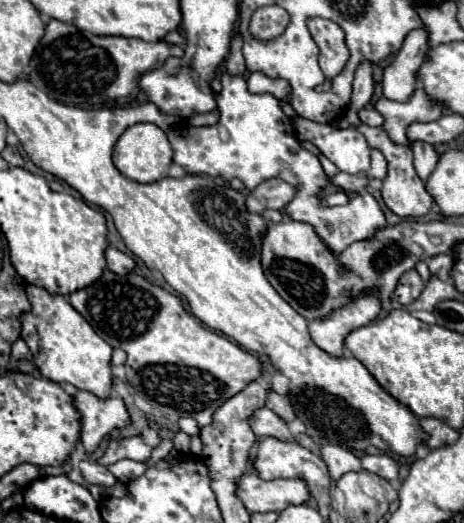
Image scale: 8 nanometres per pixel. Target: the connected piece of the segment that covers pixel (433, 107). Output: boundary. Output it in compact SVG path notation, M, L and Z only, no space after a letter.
M420 86L412 94L410 102L392 102L380 98L376 110L384 116L384 130L396 140L396 144L410 144L406 138L406 128L412 122L432 122L442 116L442 102L432 100L426 90Z

